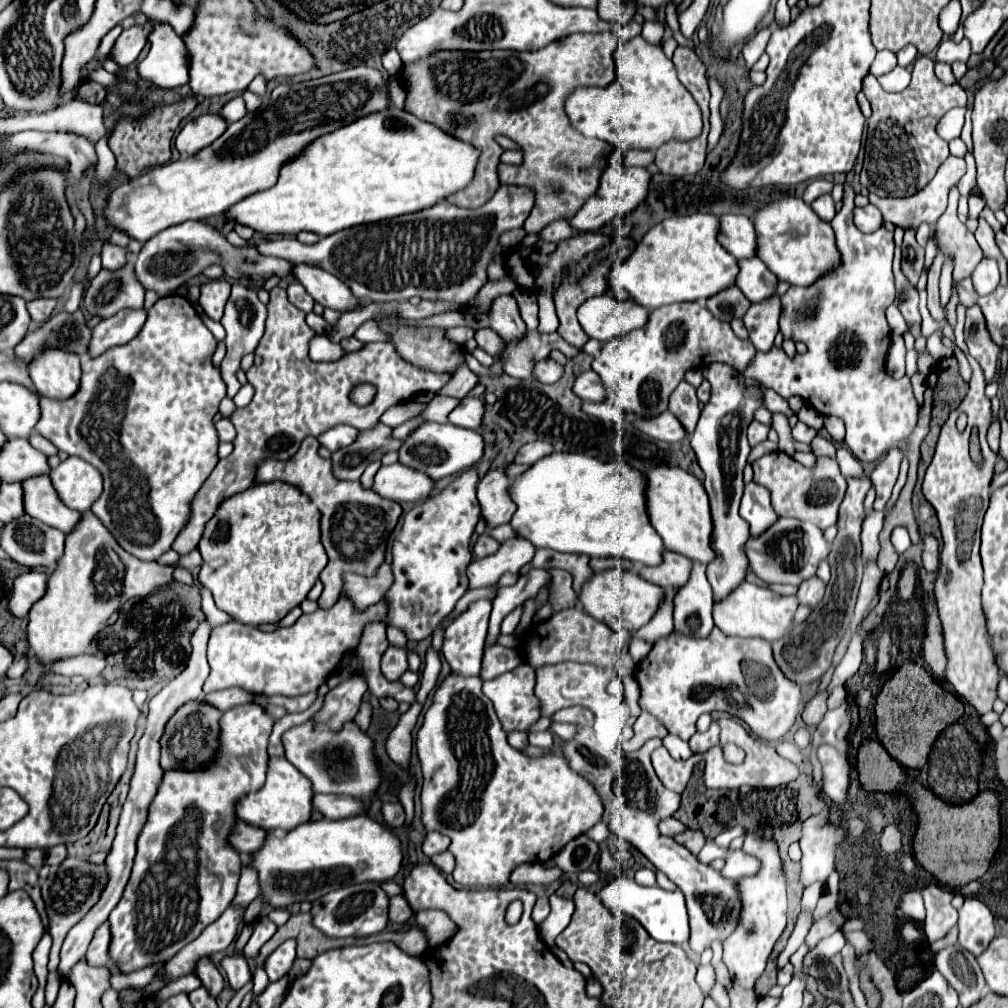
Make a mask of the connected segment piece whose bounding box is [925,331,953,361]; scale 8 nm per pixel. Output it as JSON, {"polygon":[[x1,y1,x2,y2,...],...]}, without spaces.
{"polygon":[[935,331,935,333,927,339,927,347,925,347,925,351,927,351,927,355,931,355,935,361,953,355,953,349,941,343,941,331]]}

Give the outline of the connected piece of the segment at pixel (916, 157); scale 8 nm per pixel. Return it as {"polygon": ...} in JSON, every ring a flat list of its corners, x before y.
{"polygon":[[926,56,914,62,911,85,901,93,883,91,873,75,863,79,863,93,873,109,867,121,863,187,879,197,909,197,935,177,939,165,949,157,947,141,937,135,935,127,949,109,967,105,967,93,959,83,947,85,951,81,954,82,951,65,936,62,933,71,933,61]]}

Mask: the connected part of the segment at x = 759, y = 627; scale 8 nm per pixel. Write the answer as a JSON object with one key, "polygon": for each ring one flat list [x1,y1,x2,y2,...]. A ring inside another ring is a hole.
{"polygon":[[741,583,729,599,715,601,713,607,713,619,719,629,723,629,725,635,733,637,759,637,765,641,777,641,785,637,793,627,793,615,799,607,799,601,795,595,779,595,771,591,769,587,759,587,753,583]]}

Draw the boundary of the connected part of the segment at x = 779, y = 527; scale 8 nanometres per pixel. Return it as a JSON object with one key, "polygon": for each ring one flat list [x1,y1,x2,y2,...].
{"polygon":[[777,519,775,525,769,527,759,539,747,541,747,557,749,567,761,577,765,583,791,583,799,585,805,579,811,579,823,559,831,553,831,545,825,541,823,531,813,523,803,523,797,519]]}

